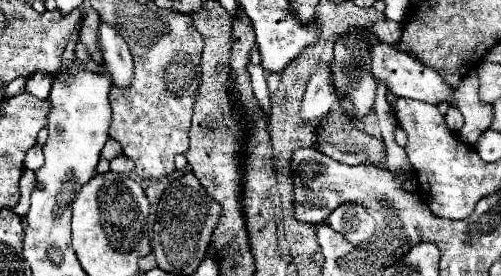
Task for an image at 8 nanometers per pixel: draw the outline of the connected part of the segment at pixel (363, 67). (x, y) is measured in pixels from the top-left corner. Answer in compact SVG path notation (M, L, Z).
M350 26L346 32L338 34L334 42L334 58L330 62L332 86L340 98L350 98L354 102L354 120L362 122L374 108L376 100L376 82L370 74L370 46L374 46L374 34L370 34L370 26Z

